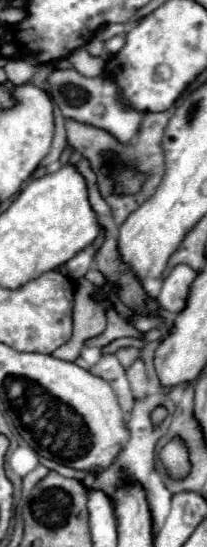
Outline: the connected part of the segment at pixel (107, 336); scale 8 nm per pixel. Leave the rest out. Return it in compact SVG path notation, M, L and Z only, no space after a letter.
M111 307L109 311L107 311L107 329L101 333L101 335L97 335L97 337L91 337L91 339L87 339L85 343L83 343L83 347L105 347L107 343L111 343L113 339L119 339L119 337L137 337L137 339L141 339L143 337L143 333L139 333L137 329L133 329L131 325L127 325L127 321L125 319L121 319L119 315L117 315L117 311Z

